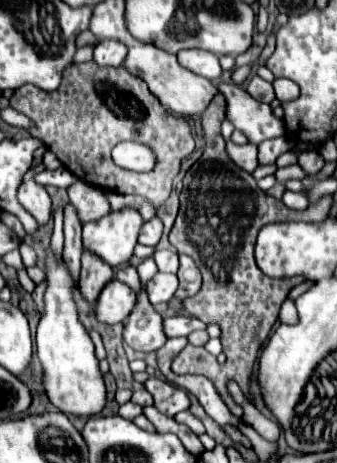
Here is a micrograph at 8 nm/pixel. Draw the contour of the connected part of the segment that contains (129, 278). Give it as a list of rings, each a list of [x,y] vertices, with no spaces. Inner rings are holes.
[[[134,266],[120,268],[120,270],[116,272],[116,280],[124,282],[124,284],[128,284],[128,286],[132,286],[132,288],[136,290],[136,303],[138,303],[138,296],[140,294],[140,278],[138,278],[138,274],[136,274],[136,268],[134,268]]]

